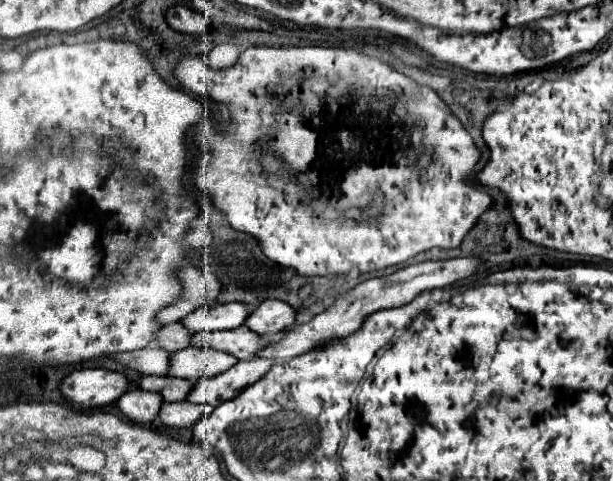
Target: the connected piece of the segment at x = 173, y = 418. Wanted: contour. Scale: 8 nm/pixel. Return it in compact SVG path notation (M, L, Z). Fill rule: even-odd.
M187 401L163 403L159 411L159 419L163 421L163 425L169 425L169 427L193 427L209 411L211 407L205 407L199 403L187 403Z

